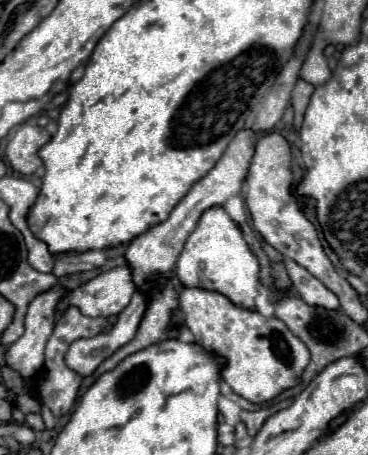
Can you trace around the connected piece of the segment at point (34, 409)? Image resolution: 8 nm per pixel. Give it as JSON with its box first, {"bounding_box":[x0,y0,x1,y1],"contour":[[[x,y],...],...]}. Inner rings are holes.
{"bounding_box":[16,394,40,414],"contour":[[[29,394],[19,395],[16,398],[16,407],[21,410],[24,414],[27,413],[40,413],[40,405]]]}

